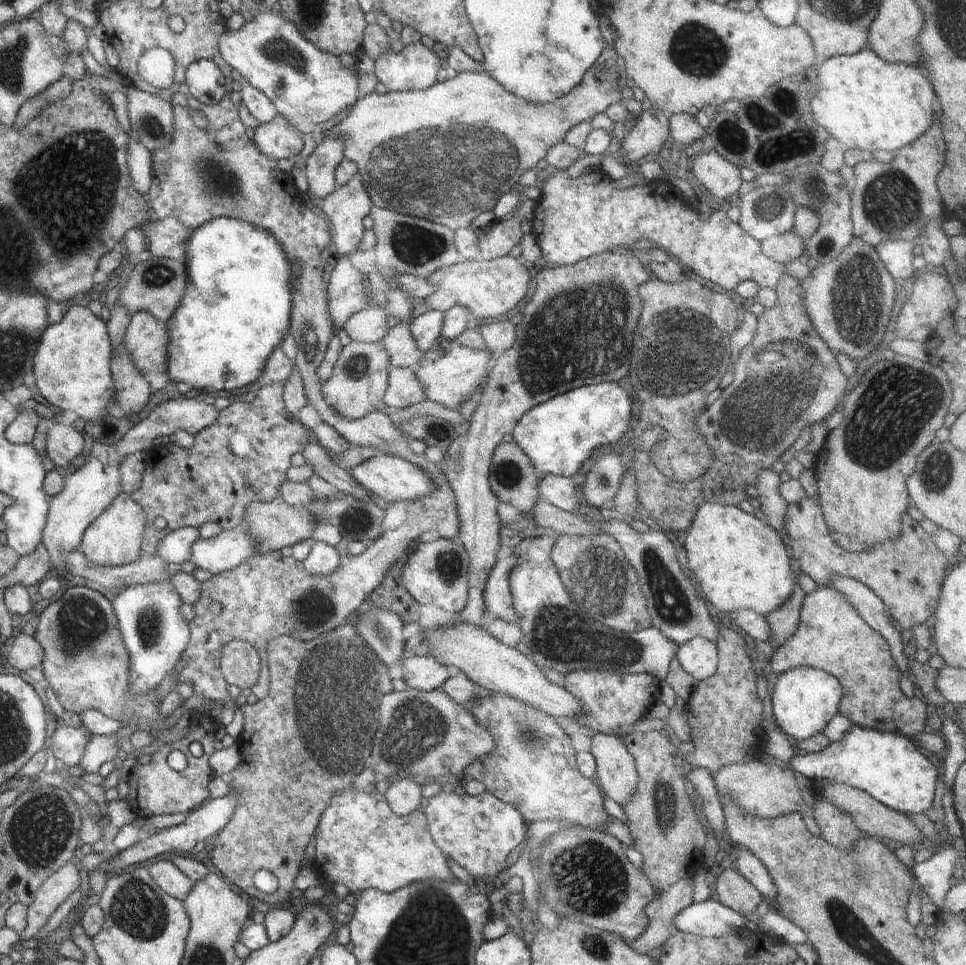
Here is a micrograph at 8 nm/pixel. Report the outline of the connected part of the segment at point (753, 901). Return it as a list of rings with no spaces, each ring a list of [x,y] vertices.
[[[735,868],[720,869],[717,875],[718,901],[740,915],[755,913],[763,898]]]

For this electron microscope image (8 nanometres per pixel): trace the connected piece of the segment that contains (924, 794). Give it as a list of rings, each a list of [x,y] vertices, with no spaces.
[[[853,725],[842,739],[831,741],[822,752],[802,753],[800,756],[793,756],[789,764],[794,771],[804,774],[811,784],[820,782],[848,784],[848,786],[864,790],[882,805],[904,815],[919,813],[932,815],[935,785],[939,773],[938,767],[918,752],[915,743],[903,735],[896,734],[896,732],[879,730],[876,727]]]

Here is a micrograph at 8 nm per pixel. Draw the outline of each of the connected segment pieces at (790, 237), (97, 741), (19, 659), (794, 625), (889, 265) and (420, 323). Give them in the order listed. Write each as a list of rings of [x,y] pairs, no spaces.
[[[794,230],[772,236],[761,243],[766,257],[786,266],[795,260],[804,260],[805,246],[805,241]]]
[[[115,733],[109,736],[92,735],[78,765],[83,767],[85,772],[97,772],[102,764],[112,761],[118,756],[118,742],[118,736]]]
[[[16,632],[14,637],[12,649],[6,658],[10,666],[22,672],[28,670],[28,668],[42,665],[44,650],[42,650],[42,646],[38,644],[36,638],[21,632]]]
[[[796,586],[796,590],[792,592],[792,598],[788,598],[788,602],[784,602],[783,606],[776,608],[774,612],[766,616],[766,622],[772,630],[769,640],[776,642],[777,646],[782,646],[796,634],[800,625],[800,612],[804,596],[800,586]]]
[[[884,240],[875,247],[882,264],[901,286],[907,286],[917,274],[912,266],[915,244],[916,242],[908,240]]]
[[[429,309],[428,312],[411,320],[409,330],[418,350],[422,353],[426,352],[428,348],[432,348],[436,339],[442,336],[445,314],[446,312],[442,312],[442,310]]]

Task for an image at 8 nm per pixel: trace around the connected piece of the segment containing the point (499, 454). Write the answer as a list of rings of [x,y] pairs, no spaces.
[[[501,443],[494,452],[494,458],[489,470],[489,484],[492,493],[498,501],[509,504],[524,514],[525,519],[532,517],[532,512],[536,508],[536,502],[540,496],[538,486],[540,486],[541,476],[536,473],[536,468],[532,465],[532,460],[518,447],[518,444]]]

